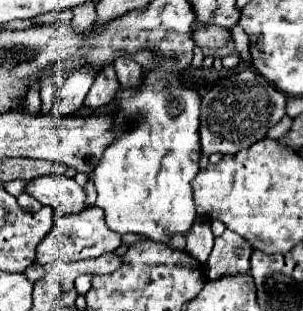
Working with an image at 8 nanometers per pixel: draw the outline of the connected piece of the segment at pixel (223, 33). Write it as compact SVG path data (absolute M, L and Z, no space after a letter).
M211 26L209 30L207 30L207 28L201 28L201 30L197 28L193 38L195 38L195 44L197 44L197 46L217 50L217 48L221 48L221 46L225 46L225 44L229 42L231 32L225 30L225 28L219 28L219 26Z

